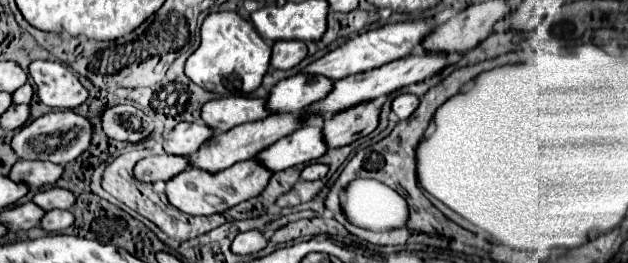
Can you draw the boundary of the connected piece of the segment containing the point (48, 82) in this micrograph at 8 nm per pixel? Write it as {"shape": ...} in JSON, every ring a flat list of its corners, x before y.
{"shape":[[34,60,28,66,28,76,34,82,34,92,38,100,50,108,72,110,88,98,88,92,80,84,76,74,60,62]]}

